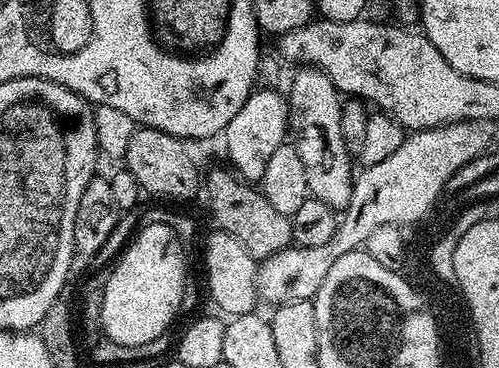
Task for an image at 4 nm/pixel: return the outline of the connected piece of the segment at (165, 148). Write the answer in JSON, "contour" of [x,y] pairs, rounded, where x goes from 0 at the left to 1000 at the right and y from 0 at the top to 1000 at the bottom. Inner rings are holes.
{"contour":[[[291,345],[271,348],[257,389],[257,405],[248,429],[251,467],[261,470],[273,486],[277,505],[295,527],[311,524],[317,535],[343,535],[349,546],[373,546],[379,535],[389,535],[401,524],[401,497],[397,508],[397,459],[389,451],[389,438],[381,429],[375,386],[363,372],[347,372],[319,351],[297,351]]]}

